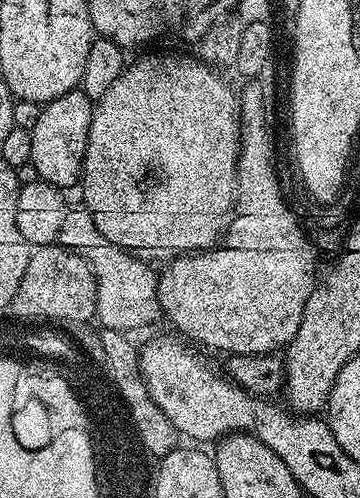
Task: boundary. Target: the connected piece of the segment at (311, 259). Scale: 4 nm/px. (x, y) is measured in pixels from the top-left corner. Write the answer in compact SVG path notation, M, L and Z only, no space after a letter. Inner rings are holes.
M247 83L237 97L239 110L239 157L238 157L238 180L237 180L237 212L230 219L230 224L226 228L225 242L218 247L204 249L202 251L189 252L186 255L179 255L164 273L158 274L159 282L159 308L164 318L168 317L181 332L184 338L192 337L195 341L200 341L203 345L208 345L211 349L220 349L226 355L238 355L241 353L275 353L286 350L290 345L293 335L297 335L297 327L301 327L301 315L305 311L305 303L309 295L315 290L317 276L315 277L315 258L317 252L312 244L312 238L308 237L296 210L287 206L288 198L284 196L279 188L278 175L276 173L277 154L275 155L275 141L271 138L271 129L267 126L267 105L263 102L264 86L259 83Z

